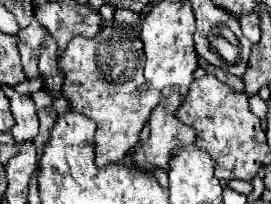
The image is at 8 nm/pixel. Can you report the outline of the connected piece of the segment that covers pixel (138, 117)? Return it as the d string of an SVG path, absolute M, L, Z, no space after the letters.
M106 26L92 40L76 36L66 46L64 54L58 60L58 68L64 74L62 94L70 102L70 108L96 122L96 166L106 166L106 164L112 164L112 162L120 162L138 144L140 130L148 122L150 112L154 110L154 106L160 98L160 96L140 96L138 88L144 84L144 74L142 74L144 48L142 48L140 36L134 30L124 29L120 26L112 28Z

